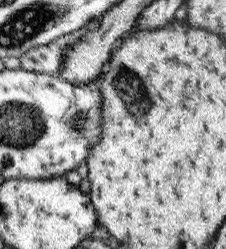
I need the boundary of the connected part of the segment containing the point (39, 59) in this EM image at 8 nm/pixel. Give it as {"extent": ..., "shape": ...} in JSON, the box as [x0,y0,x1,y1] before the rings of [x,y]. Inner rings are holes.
{"extent":[19,18,100,75],"shape":[[[100,18],[88,20],[84,27],[69,33],[66,36],[57,37],[54,41],[46,45],[39,45],[38,47],[28,49],[22,53],[19,59],[19,67],[24,71],[34,73],[46,73],[55,75],[60,73],[62,61],[64,61],[64,51],[72,49],[72,45],[85,37],[86,33],[98,29],[98,21]]]}

